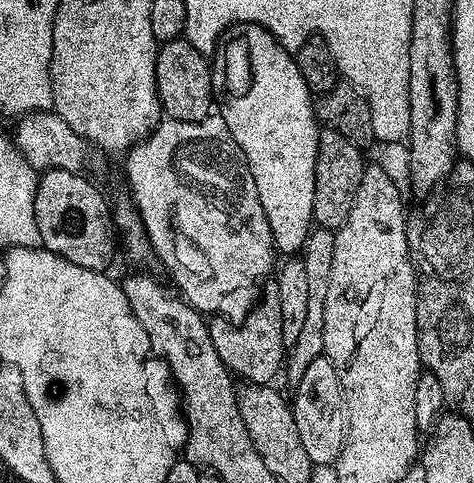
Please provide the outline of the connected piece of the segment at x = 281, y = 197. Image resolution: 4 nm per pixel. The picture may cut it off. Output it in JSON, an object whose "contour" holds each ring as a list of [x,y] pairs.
{"contour":[[[238,23],[235,27],[229,27],[222,34],[220,45],[215,47],[212,56],[212,85],[216,96],[216,107],[220,112],[224,125],[228,125],[228,133],[232,133],[232,137],[236,141],[236,145],[240,145],[240,149],[246,158],[248,169],[252,173],[252,181],[256,181],[256,193],[260,197],[260,205],[264,205],[264,217],[268,217],[268,225],[272,229],[272,237],[274,238],[274,250],[283,256],[294,257],[301,252],[304,241],[310,236],[312,228],[315,226],[313,215],[313,189],[316,187],[316,155],[317,143],[320,132],[320,124],[316,114],[316,103],[310,94],[308,85],[304,81],[304,77],[300,73],[300,69],[296,65],[293,54],[286,51],[280,45],[280,41],[276,41],[276,37],[272,37],[272,33],[268,29],[264,29],[255,23]]]}

